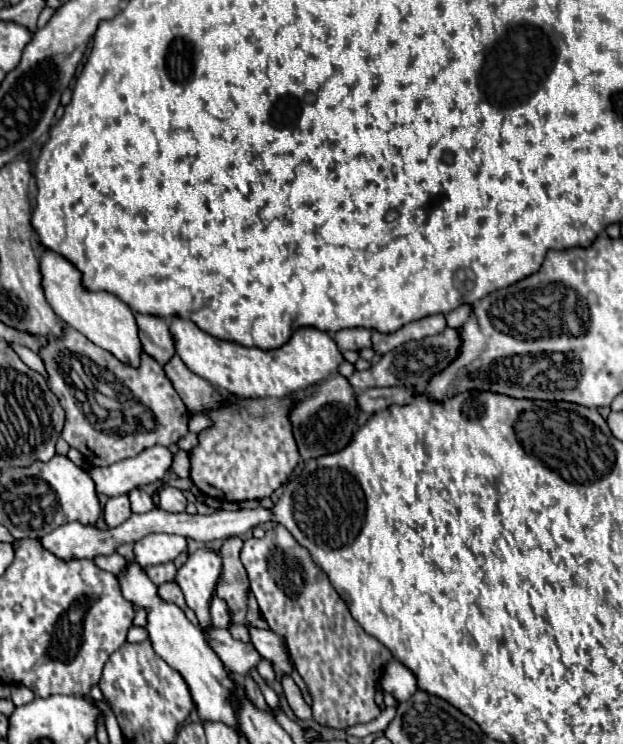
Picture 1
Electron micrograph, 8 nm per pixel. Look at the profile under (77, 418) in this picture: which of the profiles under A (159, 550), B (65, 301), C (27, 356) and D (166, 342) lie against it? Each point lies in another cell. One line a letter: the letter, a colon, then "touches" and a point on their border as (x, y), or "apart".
A: apart
B: touches (106, 349)
C: touches (44, 365)
D: touches (155, 359)

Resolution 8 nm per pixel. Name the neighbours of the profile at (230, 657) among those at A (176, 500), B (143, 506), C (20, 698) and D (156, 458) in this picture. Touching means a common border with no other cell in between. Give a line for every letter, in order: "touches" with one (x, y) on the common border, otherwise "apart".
A: apart
B: apart
C: apart
D: apart

